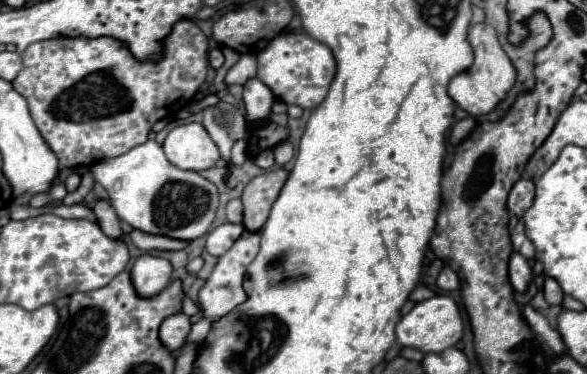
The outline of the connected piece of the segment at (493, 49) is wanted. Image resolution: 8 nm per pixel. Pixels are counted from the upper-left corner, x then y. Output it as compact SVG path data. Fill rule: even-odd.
M474 24L468 30L468 42L474 50L474 64L450 80L448 96L468 114L480 116L494 110L494 106L508 94L512 82L516 80L516 72L512 70L512 62L508 62L508 56L498 42L496 30L492 30L488 24Z

